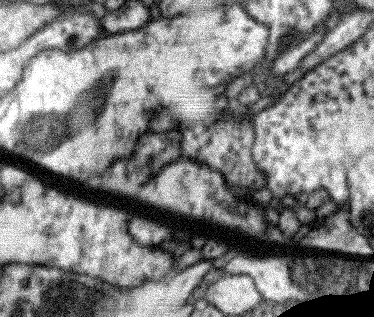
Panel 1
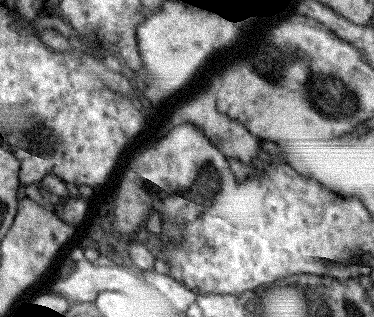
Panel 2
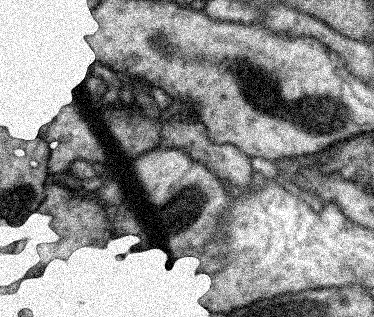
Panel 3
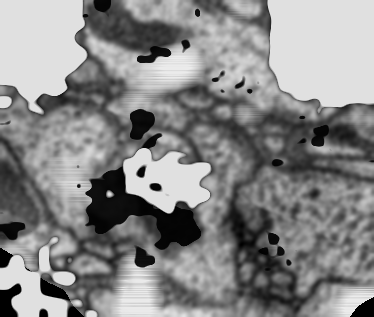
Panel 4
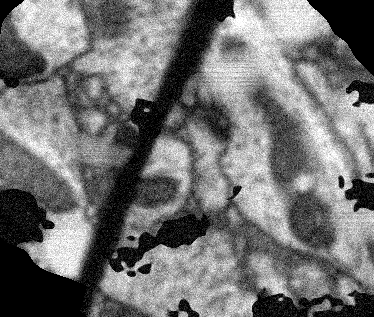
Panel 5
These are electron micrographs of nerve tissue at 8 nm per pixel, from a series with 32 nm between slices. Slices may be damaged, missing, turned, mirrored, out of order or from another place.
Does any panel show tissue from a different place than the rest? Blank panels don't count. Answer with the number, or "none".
none

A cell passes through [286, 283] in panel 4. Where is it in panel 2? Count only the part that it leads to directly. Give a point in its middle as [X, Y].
[52, 184]

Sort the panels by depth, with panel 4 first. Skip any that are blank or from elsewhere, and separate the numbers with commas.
4, 1, 3, 5, 2

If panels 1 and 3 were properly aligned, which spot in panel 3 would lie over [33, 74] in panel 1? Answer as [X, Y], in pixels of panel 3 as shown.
[325, 60]

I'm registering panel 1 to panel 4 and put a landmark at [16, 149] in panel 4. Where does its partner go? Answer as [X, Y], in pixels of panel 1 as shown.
[50, 261]

